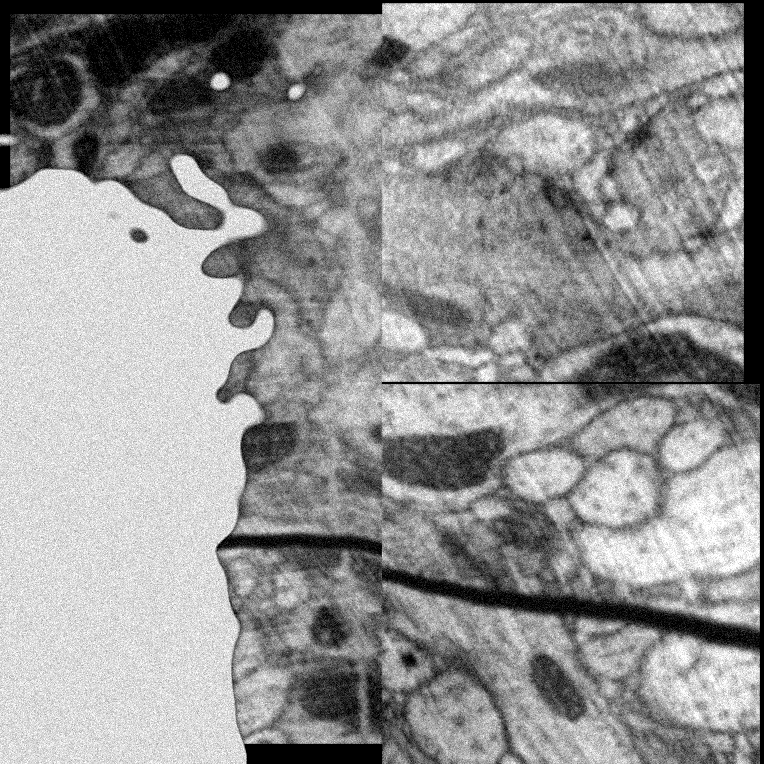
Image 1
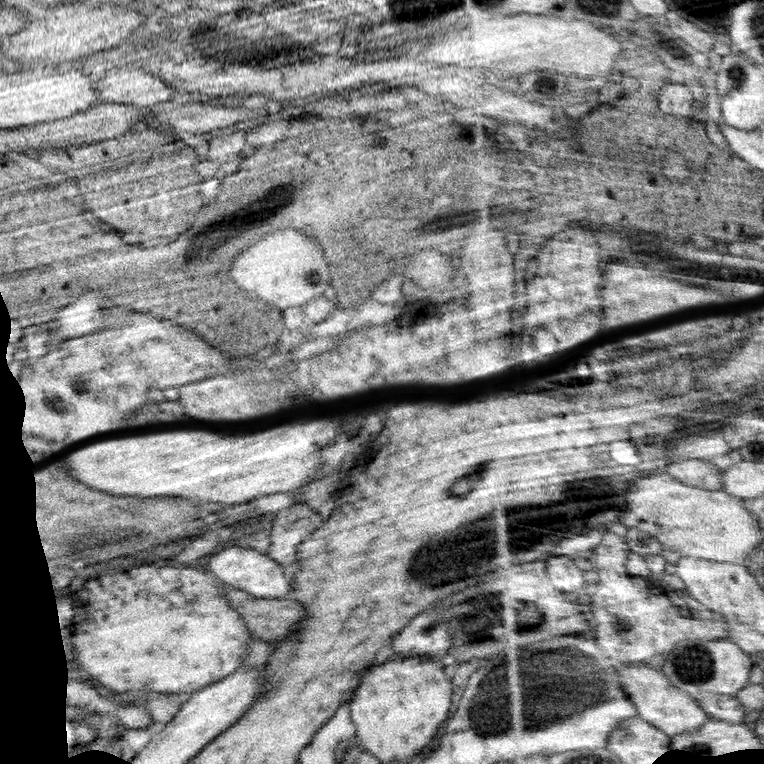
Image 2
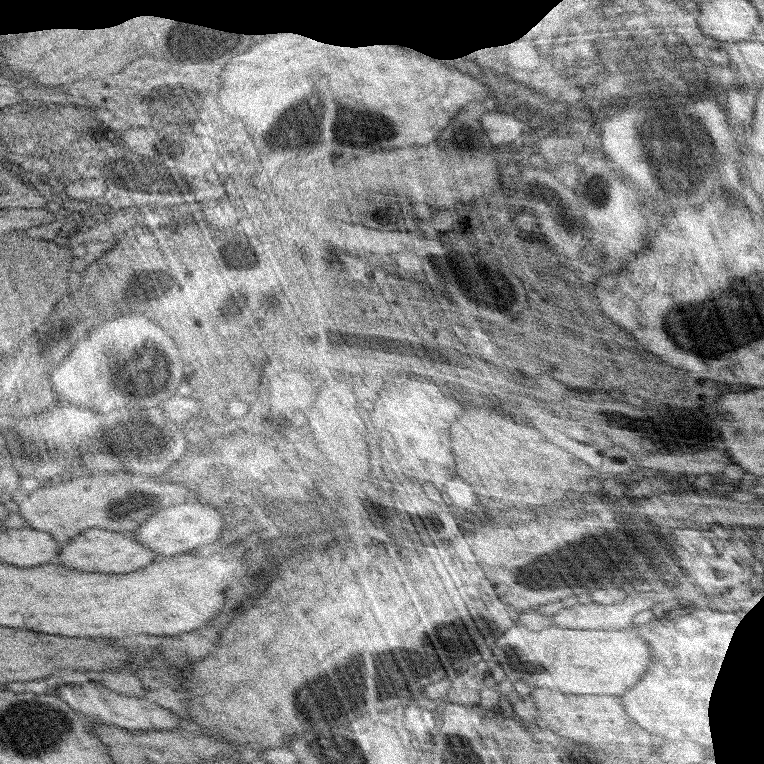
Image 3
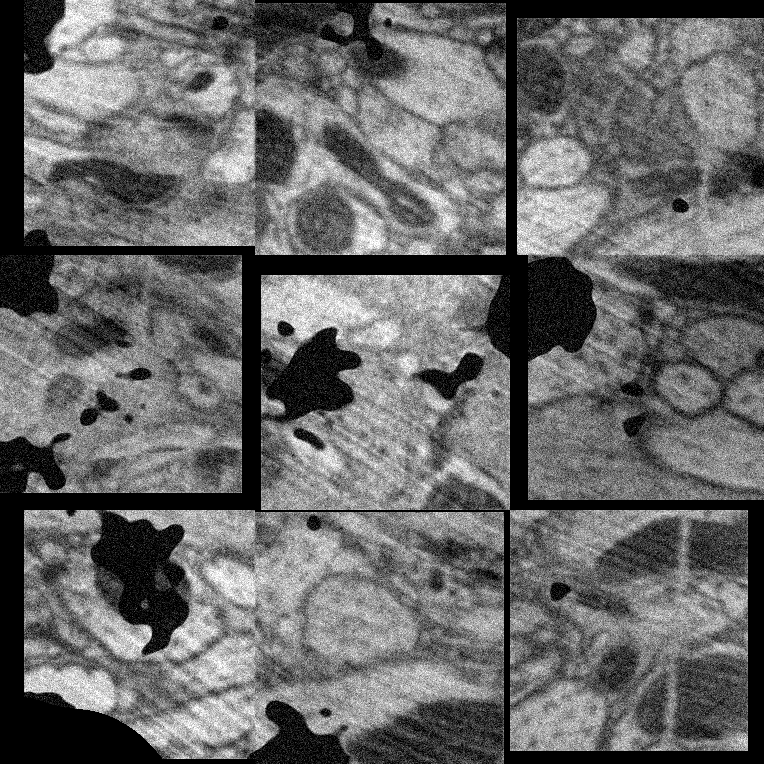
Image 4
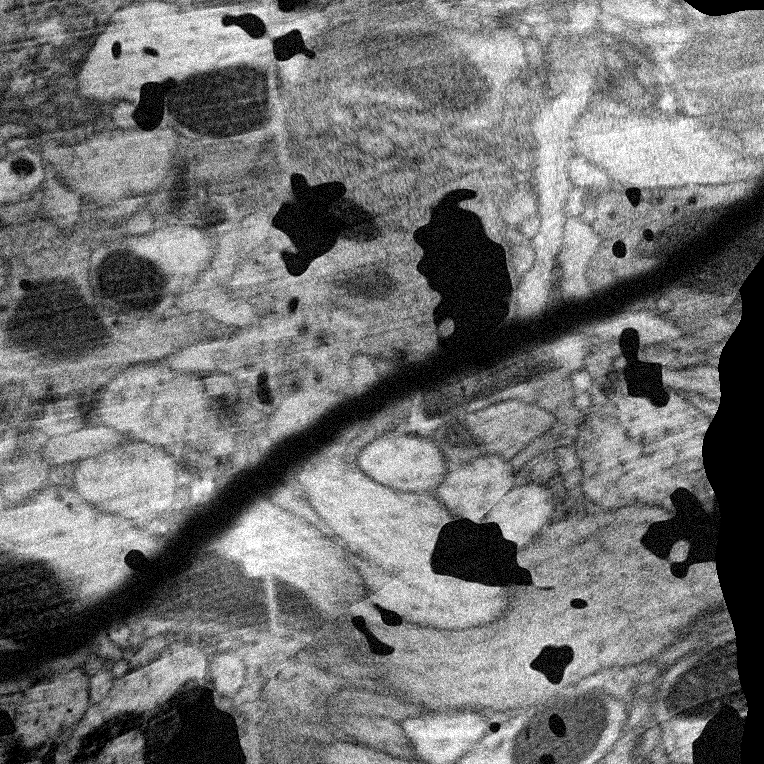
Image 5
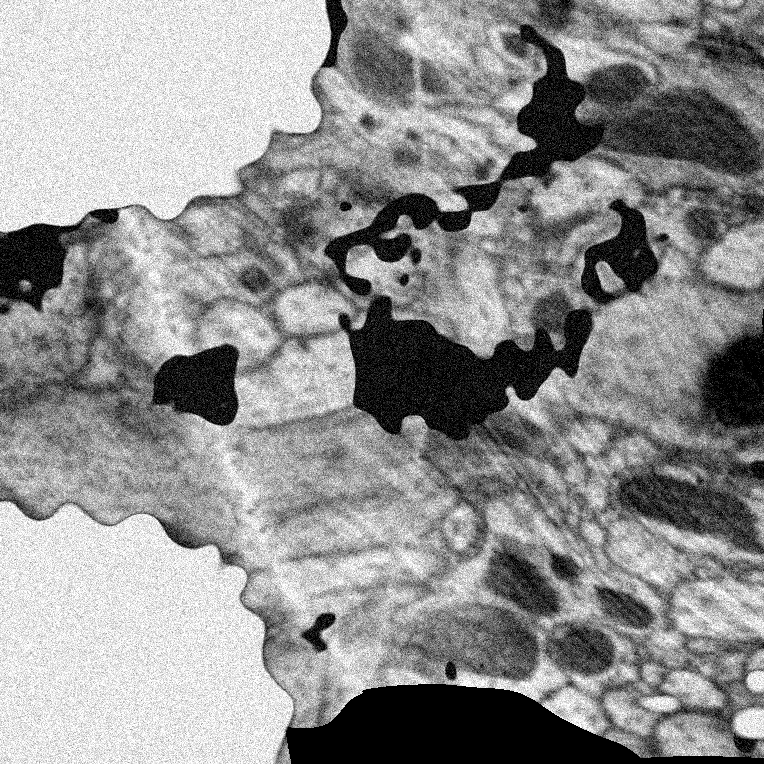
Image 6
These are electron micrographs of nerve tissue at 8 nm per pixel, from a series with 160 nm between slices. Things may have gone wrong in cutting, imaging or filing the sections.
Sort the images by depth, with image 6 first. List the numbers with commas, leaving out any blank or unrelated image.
6, 5, 4, 3, 2, 1

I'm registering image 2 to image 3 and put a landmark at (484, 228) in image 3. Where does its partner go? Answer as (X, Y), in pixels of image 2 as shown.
(653, 101)

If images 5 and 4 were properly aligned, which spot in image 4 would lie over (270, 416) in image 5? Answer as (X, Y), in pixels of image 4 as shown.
(759, 50)

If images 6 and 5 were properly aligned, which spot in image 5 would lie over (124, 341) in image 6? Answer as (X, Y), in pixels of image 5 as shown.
(558, 467)

